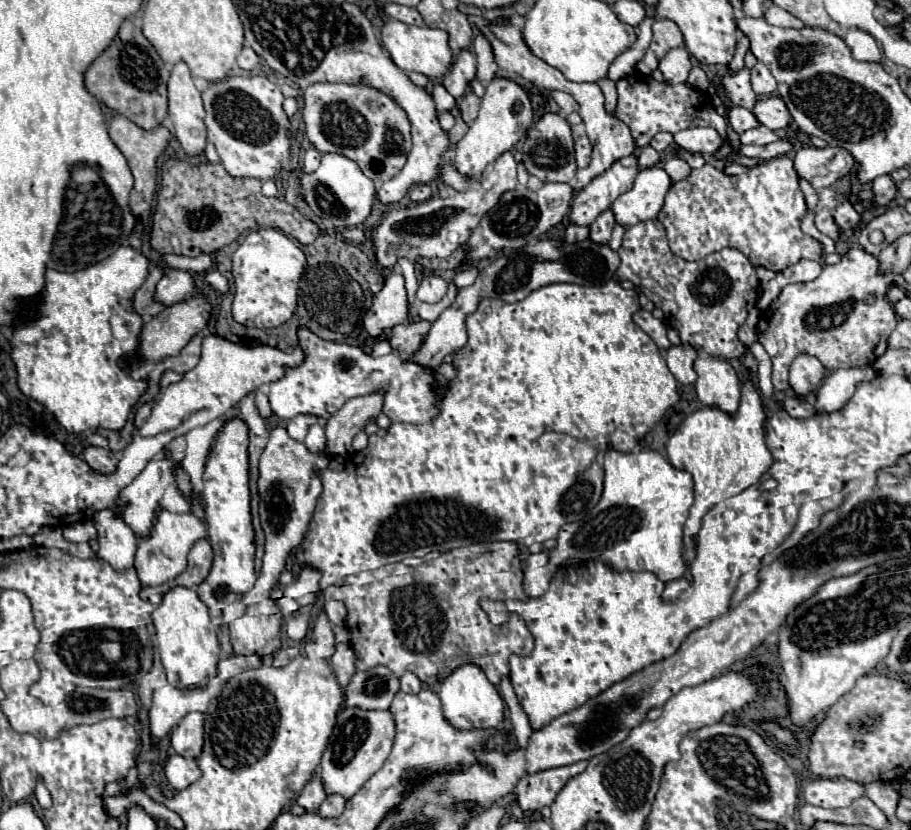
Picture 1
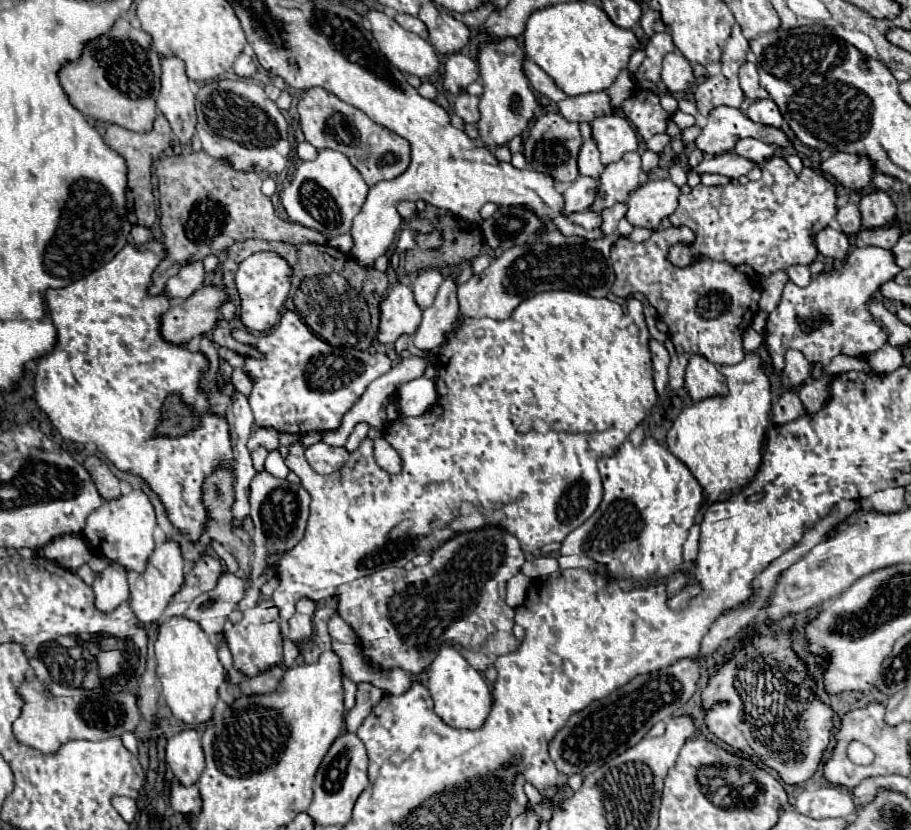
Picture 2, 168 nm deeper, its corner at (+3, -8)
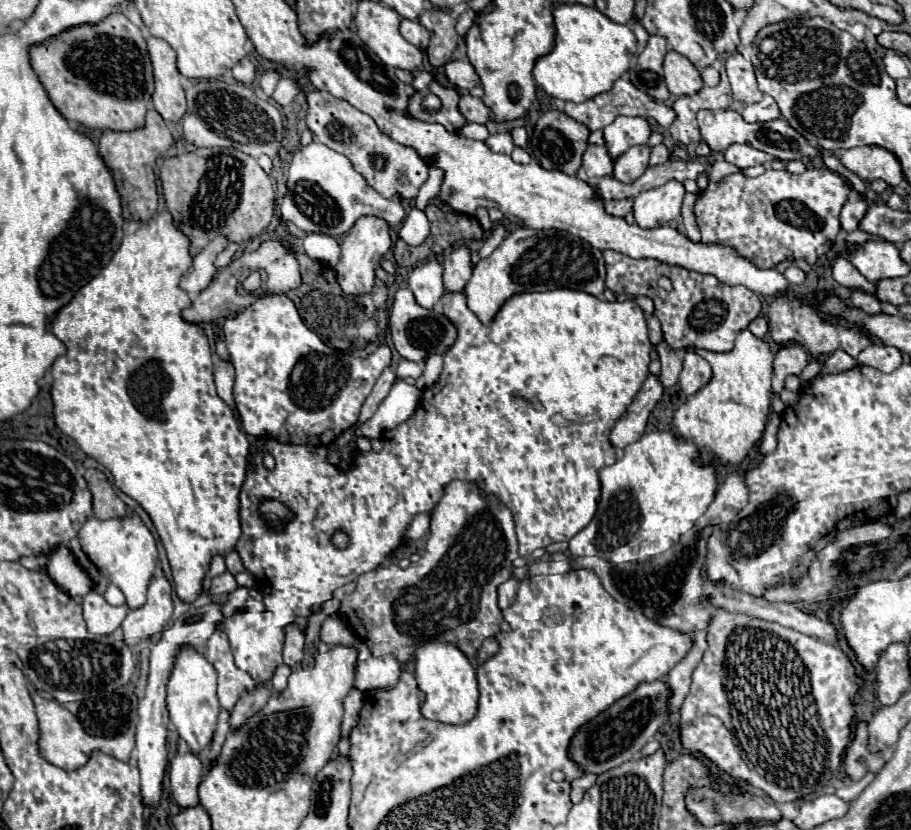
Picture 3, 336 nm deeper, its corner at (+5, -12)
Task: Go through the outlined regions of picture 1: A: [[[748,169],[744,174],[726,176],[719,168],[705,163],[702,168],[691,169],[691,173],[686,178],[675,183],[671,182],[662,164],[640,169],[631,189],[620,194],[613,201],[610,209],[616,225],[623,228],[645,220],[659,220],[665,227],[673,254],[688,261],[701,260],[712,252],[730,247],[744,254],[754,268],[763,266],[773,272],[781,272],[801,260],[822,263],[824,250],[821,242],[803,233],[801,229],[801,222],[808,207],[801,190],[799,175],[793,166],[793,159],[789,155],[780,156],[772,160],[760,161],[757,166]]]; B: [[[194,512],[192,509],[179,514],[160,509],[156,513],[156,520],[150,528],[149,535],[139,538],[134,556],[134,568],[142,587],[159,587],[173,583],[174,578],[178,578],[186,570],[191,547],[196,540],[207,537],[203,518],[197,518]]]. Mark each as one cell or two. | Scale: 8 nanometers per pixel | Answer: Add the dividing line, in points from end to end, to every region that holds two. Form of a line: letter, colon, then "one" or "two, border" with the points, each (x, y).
A: two, border (672, 183), (666, 191), (657, 218)
B: one

